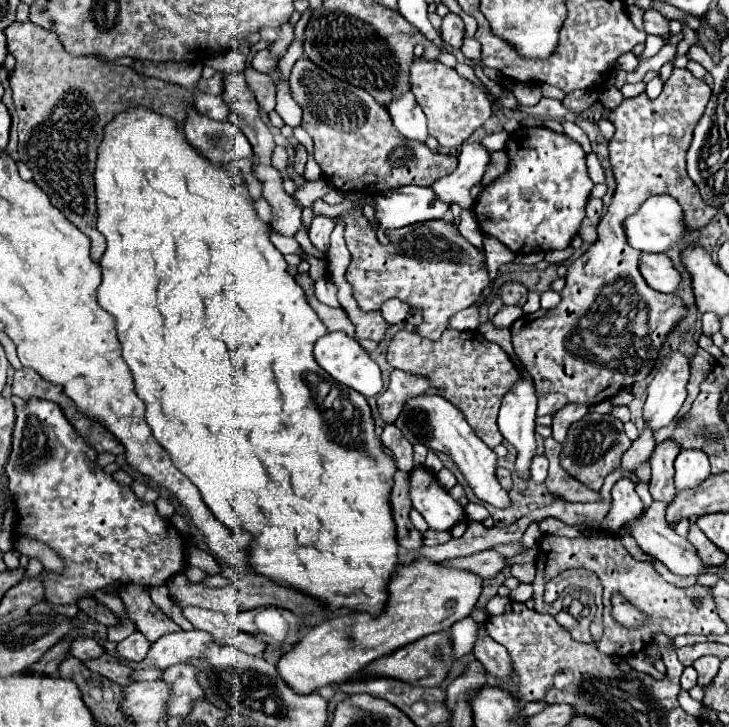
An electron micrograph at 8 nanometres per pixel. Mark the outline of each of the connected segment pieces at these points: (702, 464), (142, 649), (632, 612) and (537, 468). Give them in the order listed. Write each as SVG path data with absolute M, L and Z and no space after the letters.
M680 451L676 461L676 489L684 491L684 489L692 489L698 487L708 475L710 475L710 463L708 457L702 451Z
M134 631L122 643L116 645L116 653L126 661L134 661L134 663L140 663L146 657L148 649L150 649L148 639L144 639L144 635L140 635L138 631Z
M614 595L612 603L614 603L612 615L614 615L614 619L616 619L618 623L622 623L622 625L626 625L626 627L636 627L636 625L640 625L640 611L636 611L636 607L632 607L626 599L620 599L618 595Z
M534 455L532 465L530 465L530 477L536 483L544 483L546 475L548 475L548 459L544 455Z

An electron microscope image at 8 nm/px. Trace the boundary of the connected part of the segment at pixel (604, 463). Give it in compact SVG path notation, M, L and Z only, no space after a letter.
M588 413L580 421L570 425L566 441L562 443L560 465L568 475L578 479L588 489L600 491L604 477L620 467L622 455L630 449L630 445L632 445L632 441L626 437L624 425L622 425L620 419L616 419L612 415Z

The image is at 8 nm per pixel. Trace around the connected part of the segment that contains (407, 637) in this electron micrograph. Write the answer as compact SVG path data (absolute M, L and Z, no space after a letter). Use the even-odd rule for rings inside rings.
M414 559L396 571L388 591L390 597L386 609L378 617L368 613L350 613L326 619L322 625L312 627L302 641L276 663L280 677L300 695L314 693L324 685L338 685L374 659L384 657L424 635L448 631L456 621L468 617L482 593L482 579L466 569L444 567L430 559ZM450 601L454 601L454 605L446 607Z

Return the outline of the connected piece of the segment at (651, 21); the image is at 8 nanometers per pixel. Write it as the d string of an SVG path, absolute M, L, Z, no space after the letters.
M650 9L650 11L644 13L644 29L646 29L646 33L650 33L650 35L662 37L666 43L668 43L668 39L672 37L670 27L668 27L668 19L666 19L660 11L656 11L656 9Z

